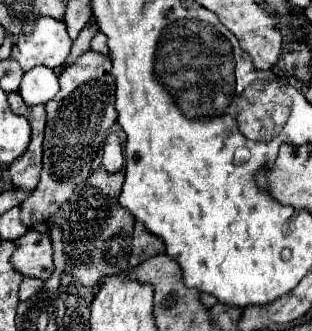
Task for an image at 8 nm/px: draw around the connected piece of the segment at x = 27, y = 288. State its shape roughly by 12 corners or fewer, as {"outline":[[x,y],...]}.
{"outline":[[24,278],[20,300],[28,300],[44,286],[42,280]]}

